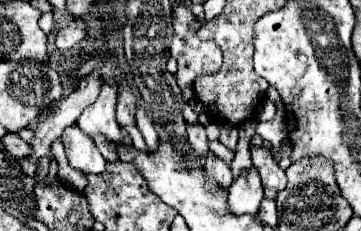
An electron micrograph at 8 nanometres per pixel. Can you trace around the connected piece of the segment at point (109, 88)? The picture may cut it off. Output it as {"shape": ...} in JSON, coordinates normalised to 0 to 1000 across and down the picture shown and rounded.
{"shape":[[[296,351],[280,385],[280,411],[258,455],[247,455],[219,506],[213,541],[252,593],[263,576],[291,584],[313,619],[341,610],[335,550],[319,524],[319,463],[330,420],[330,368],[319,351]]]}

